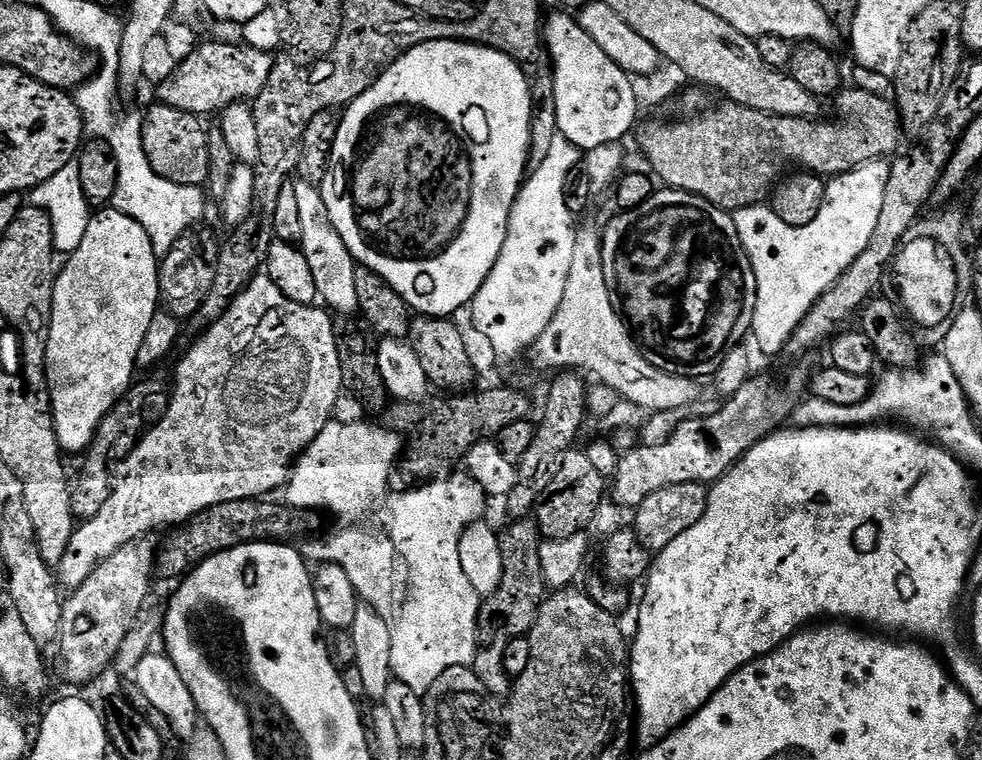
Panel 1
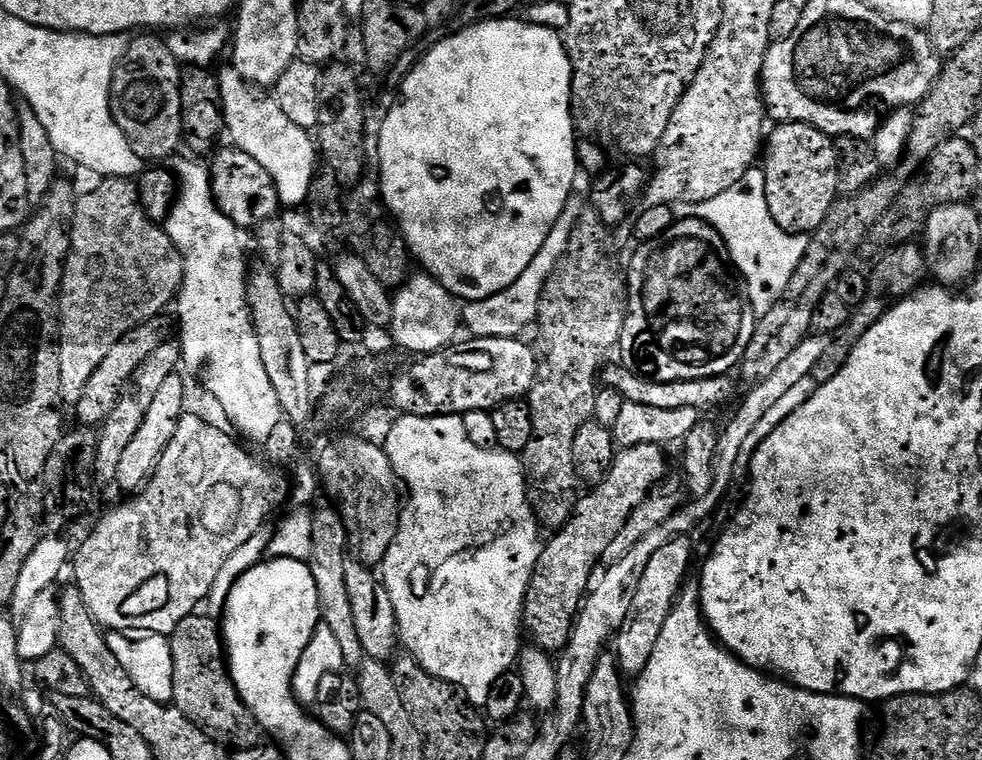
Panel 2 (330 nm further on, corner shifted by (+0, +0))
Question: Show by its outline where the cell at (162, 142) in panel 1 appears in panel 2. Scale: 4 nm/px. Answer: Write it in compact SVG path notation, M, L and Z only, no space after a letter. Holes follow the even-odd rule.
M221 147L211 157L212 197L215 198L222 214L226 214L226 218L230 218L230 222L234 222L237 228L254 230L262 222L273 219L279 213L276 211L281 211L280 195L270 174L266 174L259 162L254 162L254 158L250 158L250 154L246 154L241 148L227 147Z

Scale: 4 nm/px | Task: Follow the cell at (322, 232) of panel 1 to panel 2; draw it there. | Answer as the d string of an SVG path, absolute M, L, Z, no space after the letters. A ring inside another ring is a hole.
M225 66L218 72L218 79L224 107L224 127L227 135L232 135L231 143L250 154L250 158L254 158L254 162L259 162L266 174L270 174L280 195L281 205L303 205L318 171L317 141L310 135L309 129L294 126L294 122L282 114L271 95L261 94L240 77L235 68Z

